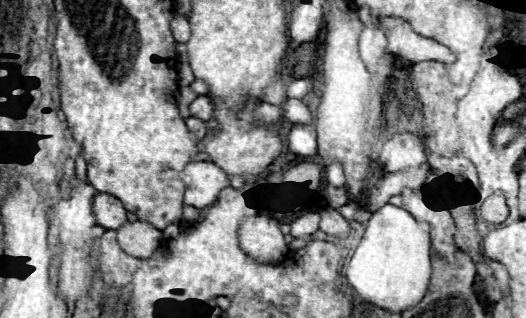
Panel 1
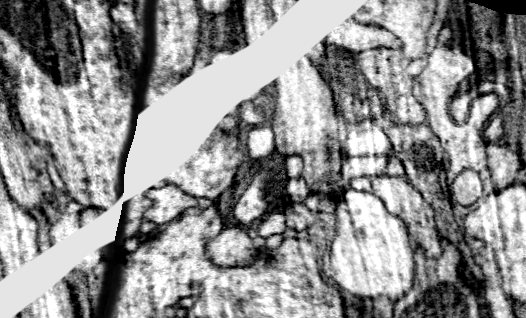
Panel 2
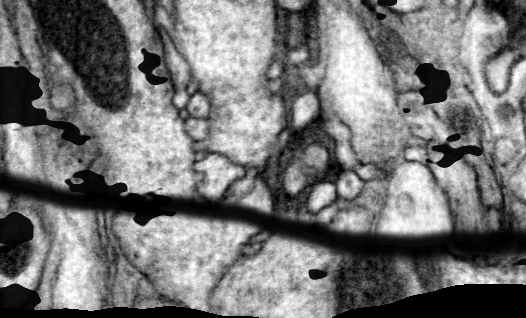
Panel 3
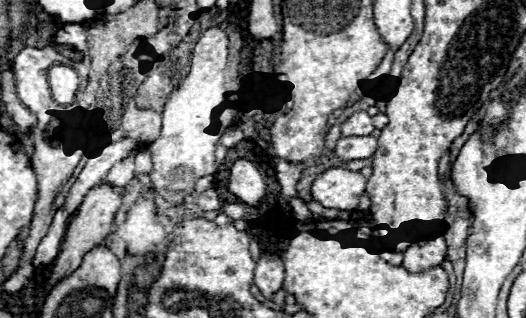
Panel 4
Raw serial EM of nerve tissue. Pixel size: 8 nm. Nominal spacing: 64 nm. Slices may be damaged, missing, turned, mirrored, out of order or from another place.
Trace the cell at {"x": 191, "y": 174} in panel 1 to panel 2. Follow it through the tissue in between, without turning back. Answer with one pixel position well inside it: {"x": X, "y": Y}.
{"x": 170, "y": 203}

